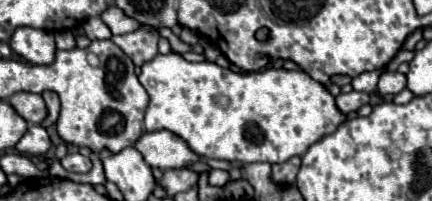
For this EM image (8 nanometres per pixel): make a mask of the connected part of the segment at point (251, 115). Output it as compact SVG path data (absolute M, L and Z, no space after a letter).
M174 51L168 55L158 53L140 69L142 73L138 75L138 79L150 95L150 105L144 117L144 129L148 133L160 129L172 131L174 135L188 141L194 153L208 159L226 159L240 163L284 163L294 155L304 155L304 151L308 151L312 143L332 133L344 121L344 115L338 111L334 97L328 93L328 89L304 71L268 67L264 71L238 73L232 69L224 69L212 61L186 61L180 53Z

